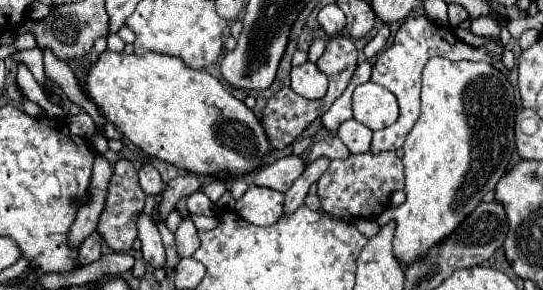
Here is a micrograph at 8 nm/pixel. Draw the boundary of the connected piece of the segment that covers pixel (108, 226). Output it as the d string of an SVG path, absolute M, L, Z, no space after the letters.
M126 158L118 160L114 164L114 174L112 174L112 180L110 180L110 186L108 186L106 206L104 206L104 212L102 212L100 222L98 222L98 232L102 234L102 238L106 240L106 244L112 250L128 252L132 248L132 242L136 240L136 234L138 234L136 220L142 214L144 200L146 200L146 194L142 192L140 184L138 184L138 172L136 172L134 164Z

